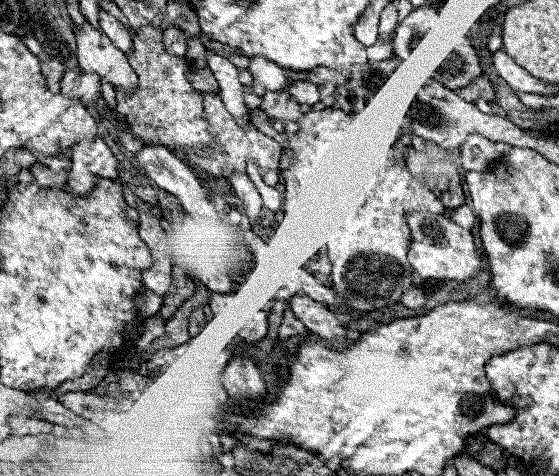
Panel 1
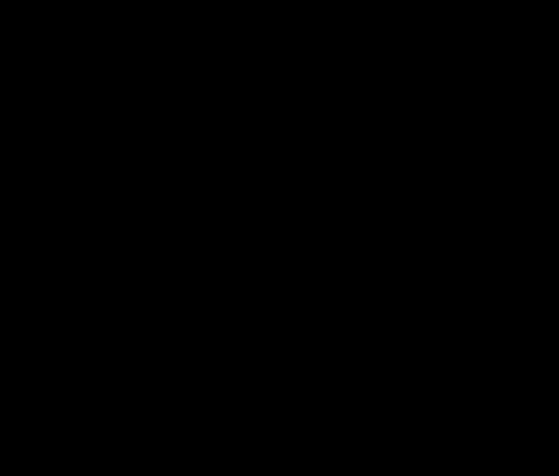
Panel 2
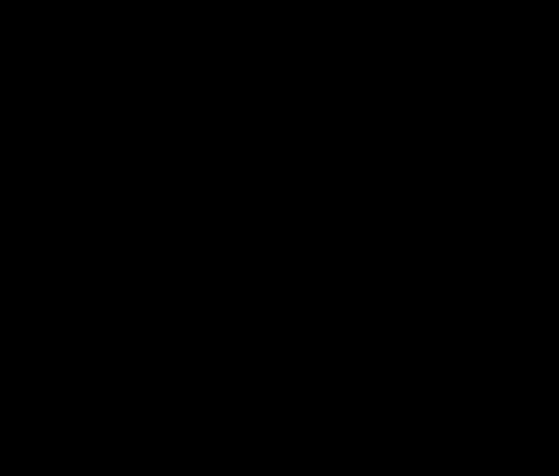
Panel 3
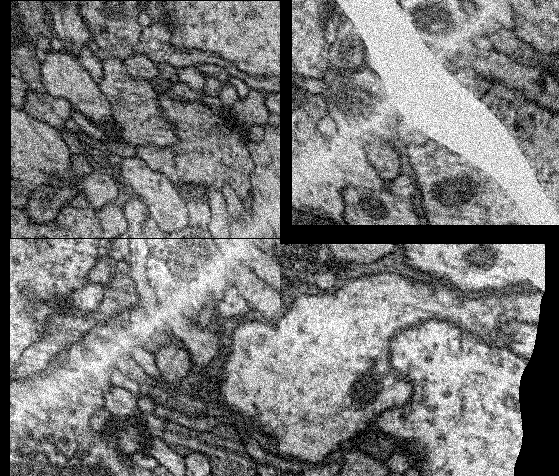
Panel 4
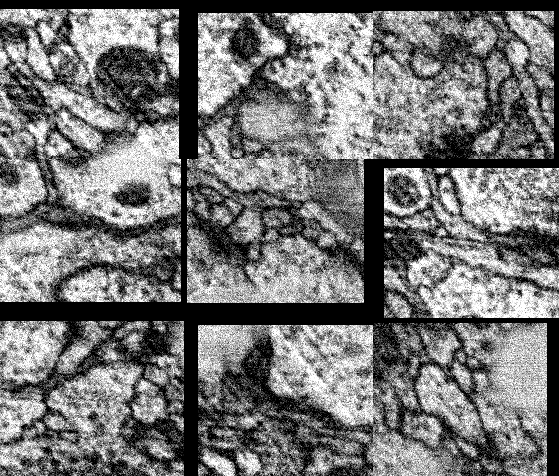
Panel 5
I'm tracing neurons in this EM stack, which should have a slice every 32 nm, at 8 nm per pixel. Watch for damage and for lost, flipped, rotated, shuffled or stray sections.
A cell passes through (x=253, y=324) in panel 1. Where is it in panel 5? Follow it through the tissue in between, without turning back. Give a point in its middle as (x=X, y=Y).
(x=16, y=147)

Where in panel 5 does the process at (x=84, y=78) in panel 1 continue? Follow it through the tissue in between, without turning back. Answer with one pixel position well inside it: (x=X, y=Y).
(x=430, y=429)

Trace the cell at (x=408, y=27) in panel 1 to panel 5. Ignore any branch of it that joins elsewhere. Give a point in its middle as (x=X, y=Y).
(x=403, y=189)

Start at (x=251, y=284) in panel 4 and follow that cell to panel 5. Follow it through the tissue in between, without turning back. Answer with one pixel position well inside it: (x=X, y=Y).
(x=84, y=136)

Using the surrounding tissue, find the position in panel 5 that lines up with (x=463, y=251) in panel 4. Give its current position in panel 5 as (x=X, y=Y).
(x=112, y=192)

